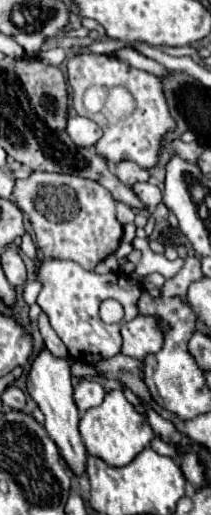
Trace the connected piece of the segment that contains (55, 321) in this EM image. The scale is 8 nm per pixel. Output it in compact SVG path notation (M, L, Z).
M45 259L39 265L37 279L43 283L43 289L37 297L41 309L49 315L53 331L69 349L69 357L81 363L97 363L101 359L109 359L121 351L121 323L107 325L99 317L99 305L105 299L117 299L123 309L123 321L131 321L137 315L137 301L143 293L143 285L131 283L123 271L99 275L95 271L85 271L77 263Z

